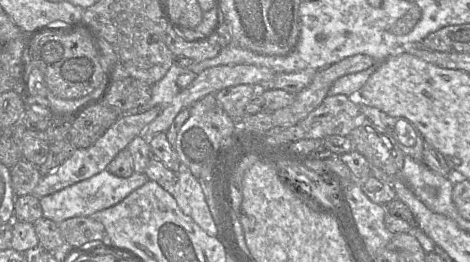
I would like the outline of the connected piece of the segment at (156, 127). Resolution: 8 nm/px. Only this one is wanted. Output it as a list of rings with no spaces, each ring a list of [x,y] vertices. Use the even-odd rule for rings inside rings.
[[[220,65],[207,68],[200,74],[198,74],[194,81],[188,87],[180,90],[169,105],[161,109],[158,116],[146,127],[146,129],[143,131],[143,134],[140,136],[149,140],[158,133],[167,132],[174,119],[182,110],[191,108],[194,103],[208,94],[216,94],[222,89],[237,85],[264,84],[267,81],[273,79],[275,76],[276,73],[274,73],[269,68],[256,65]]]

